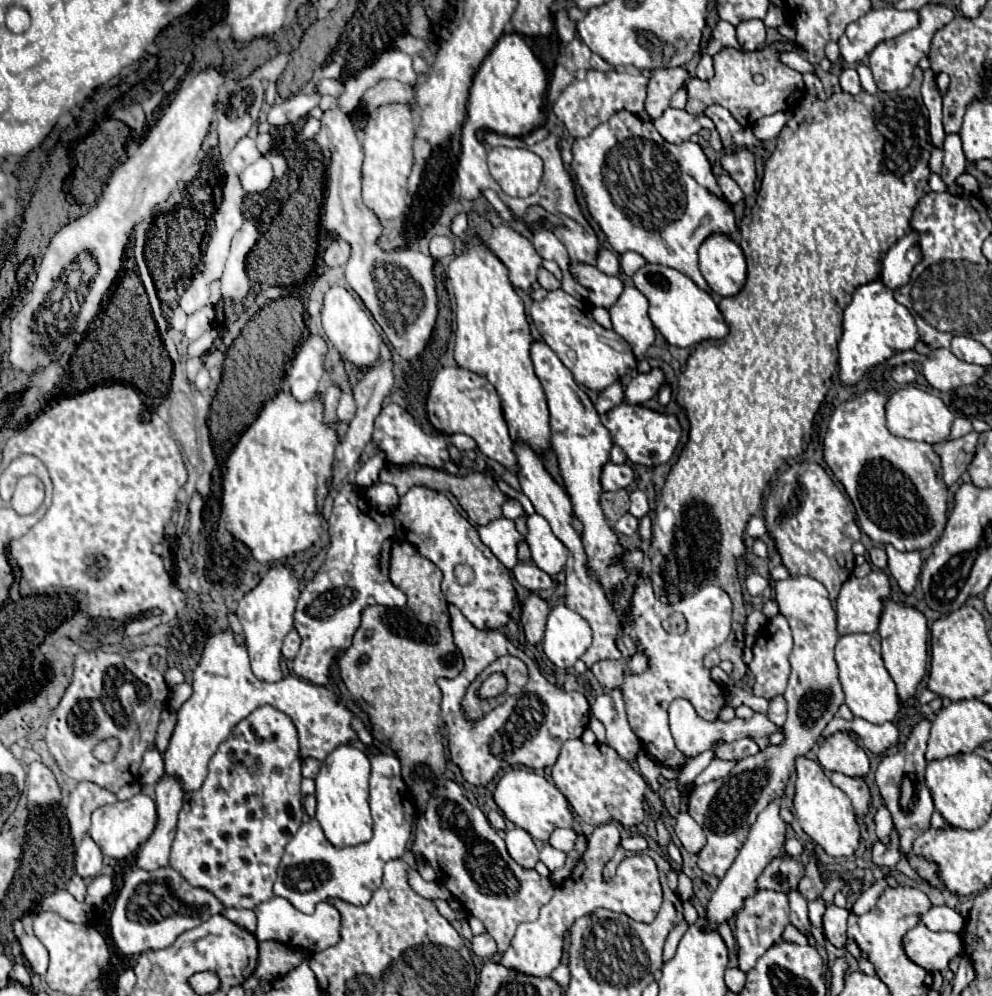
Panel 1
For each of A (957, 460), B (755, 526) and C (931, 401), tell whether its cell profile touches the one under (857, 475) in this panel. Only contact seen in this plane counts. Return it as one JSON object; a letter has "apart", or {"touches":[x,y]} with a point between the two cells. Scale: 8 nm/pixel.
{"A":{"touches":[940,466]},"B":"apart","C":{"touches":[895,434]}}

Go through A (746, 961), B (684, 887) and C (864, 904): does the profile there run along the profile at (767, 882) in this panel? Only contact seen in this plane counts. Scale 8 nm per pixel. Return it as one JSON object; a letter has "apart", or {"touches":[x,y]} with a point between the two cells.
{"A":{"touches":[773,890]},"B":"apart","C":"apart"}

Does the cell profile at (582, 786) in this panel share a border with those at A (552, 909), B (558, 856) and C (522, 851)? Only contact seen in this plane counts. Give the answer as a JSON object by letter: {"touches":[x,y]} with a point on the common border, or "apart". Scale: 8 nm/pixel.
{"A":{"touches":[608,822]},"B":"apart","C":"apart"}

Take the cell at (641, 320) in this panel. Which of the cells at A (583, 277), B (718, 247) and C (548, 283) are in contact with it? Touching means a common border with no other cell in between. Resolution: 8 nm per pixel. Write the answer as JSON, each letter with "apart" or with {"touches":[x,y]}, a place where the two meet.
{"A":{"touches":[617,297]},"B":"apart","C":"apart"}

